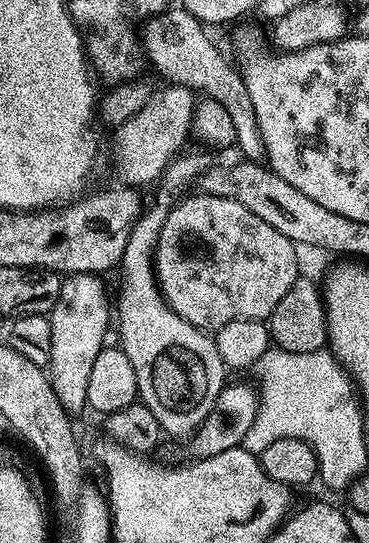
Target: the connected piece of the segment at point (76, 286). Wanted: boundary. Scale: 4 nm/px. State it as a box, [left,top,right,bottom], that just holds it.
[47,273,111,415]

